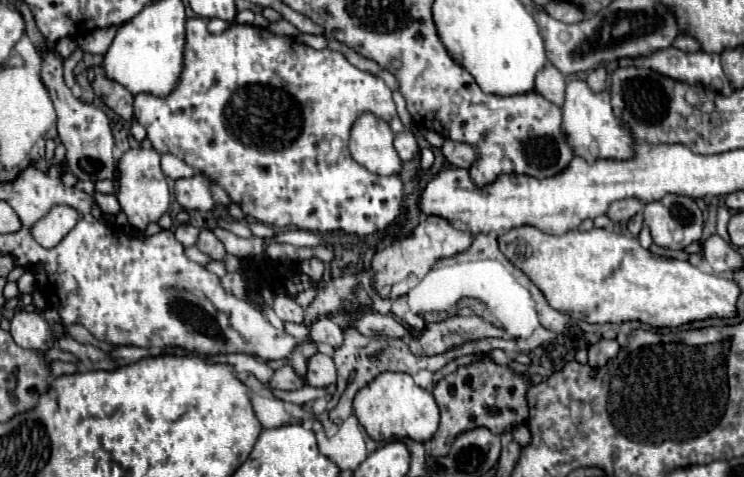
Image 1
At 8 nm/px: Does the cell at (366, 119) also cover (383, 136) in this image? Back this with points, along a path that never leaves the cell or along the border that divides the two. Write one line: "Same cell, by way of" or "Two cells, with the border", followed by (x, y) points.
Same cell, by way of (380, 137)

